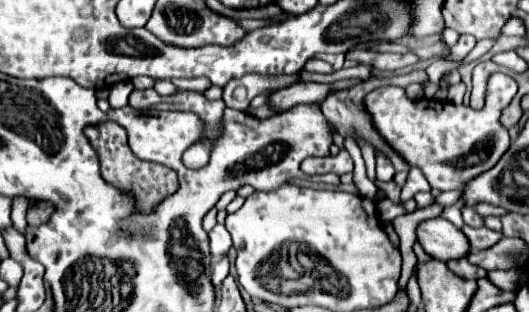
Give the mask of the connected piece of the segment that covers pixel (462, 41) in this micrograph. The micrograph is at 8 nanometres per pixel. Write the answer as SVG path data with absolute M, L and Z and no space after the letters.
M462 35L458 42L451 48L450 55L446 58L451 61L463 60L475 47L477 41L471 35Z

